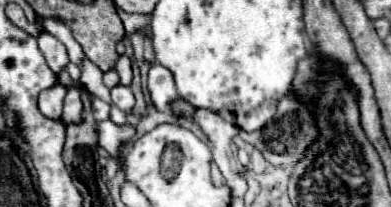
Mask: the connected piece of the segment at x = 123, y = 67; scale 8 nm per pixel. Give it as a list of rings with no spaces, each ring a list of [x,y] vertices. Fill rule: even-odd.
[[[119,56],[117,64],[115,64],[115,72],[119,74],[123,86],[131,84],[131,60],[129,60],[129,56]]]

